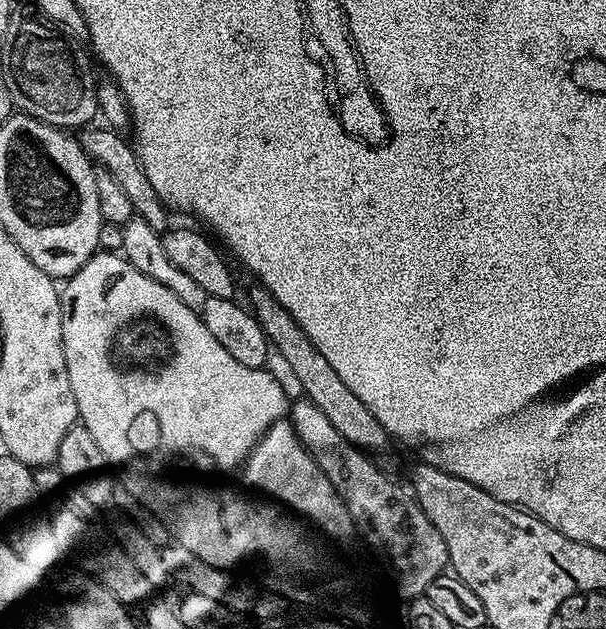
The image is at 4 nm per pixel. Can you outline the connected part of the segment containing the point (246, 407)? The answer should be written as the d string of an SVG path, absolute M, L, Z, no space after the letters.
M98 251L90 257L89 261L82 263L81 267L74 270L72 277L64 282L63 288L60 290L60 295L63 351L65 352L65 362L67 363L67 375L71 379L71 391L75 391L75 403L77 404L77 415L80 424L85 425L87 431L91 431L95 443L99 443L99 451L103 451L103 455L108 459L110 466L116 467L118 470L121 468L125 472L125 481L129 484L126 485L128 492L132 493L140 504L142 501L173 532L172 540L176 544L187 547L187 551L191 551L191 555L195 555L203 563L213 565L217 569L229 571L234 567L241 567L241 557L245 557L245 553L253 553L253 549L269 549L269 545L273 545L273 549L277 549L277 545L281 545L281 541L277 541L277 537L281 537L281 533L277 533L277 529L273 529L273 525L281 525L281 521L273 521L273 509L277 509L277 501L289 501L289 505L293 505L293 509L305 509L305 513L313 513L313 517L321 517L321 521L329 521L329 525L341 525L341 521L345 521L345 512L347 511L345 502L338 493L329 493L329 488L333 485L332 482L325 477L324 471L317 465L316 459L309 453L303 442L297 437L296 430L293 429L292 420L289 418L291 401L290 398L285 398L284 387L269 374L270 370L268 368L256 369L255 367L243 367L243 363L238 363L216 341L215 335L211 335L211 331L207 331L200 312L187 307L187 303L183 303L183 299L179 299L179 295L175 295L175 291L167 291L167 287L163 287L163 283L157 283L155 279L151 279L143 271L139 271L134 265L130 265L128 259L120 252Z

